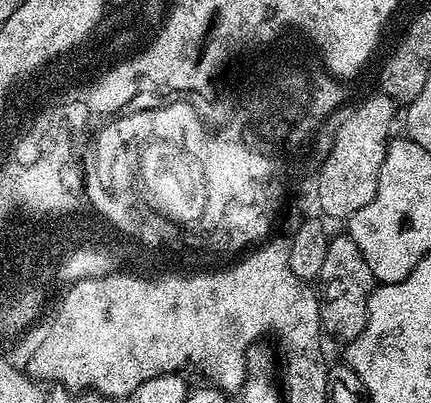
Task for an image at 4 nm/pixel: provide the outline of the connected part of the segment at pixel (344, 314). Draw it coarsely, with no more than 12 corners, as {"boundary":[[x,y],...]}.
{"boundary":[[328,240],[318,280],[320,326],[344,345],[368,320],[374,290],[362,249]]}

